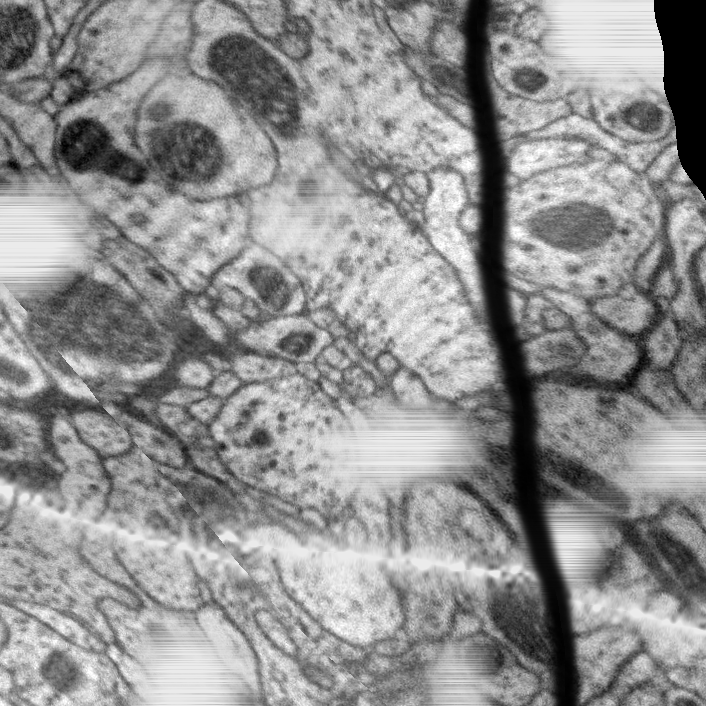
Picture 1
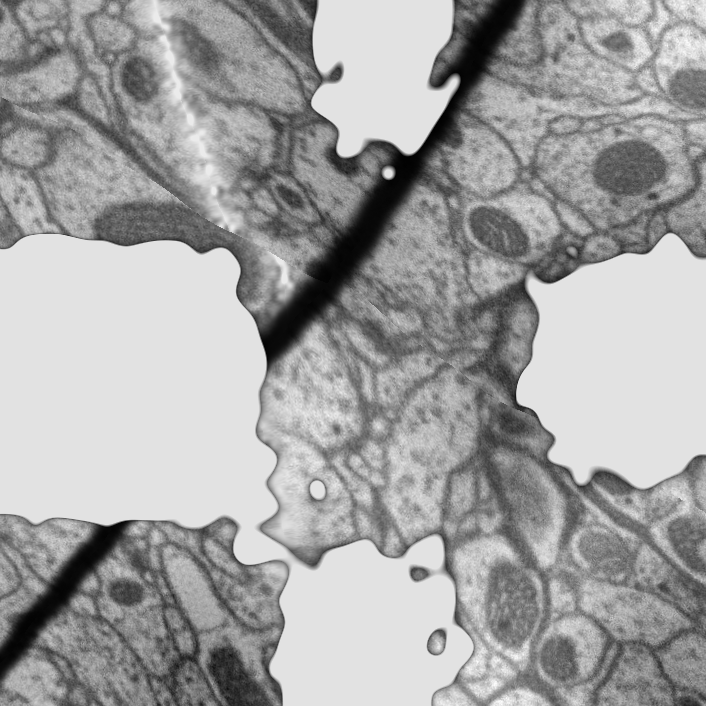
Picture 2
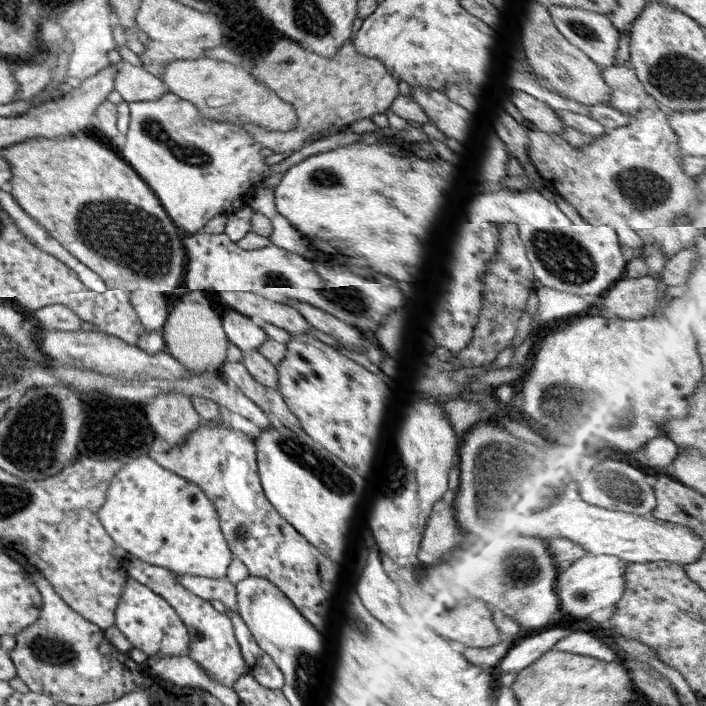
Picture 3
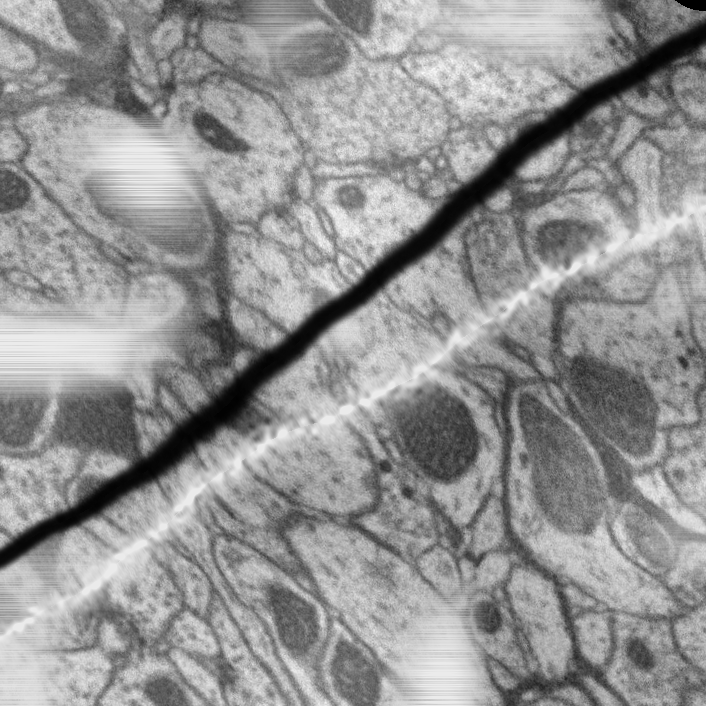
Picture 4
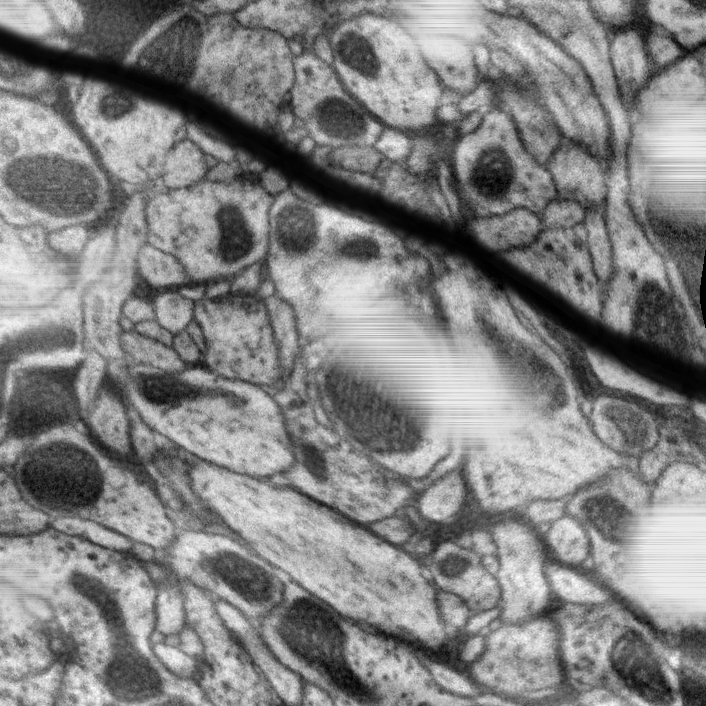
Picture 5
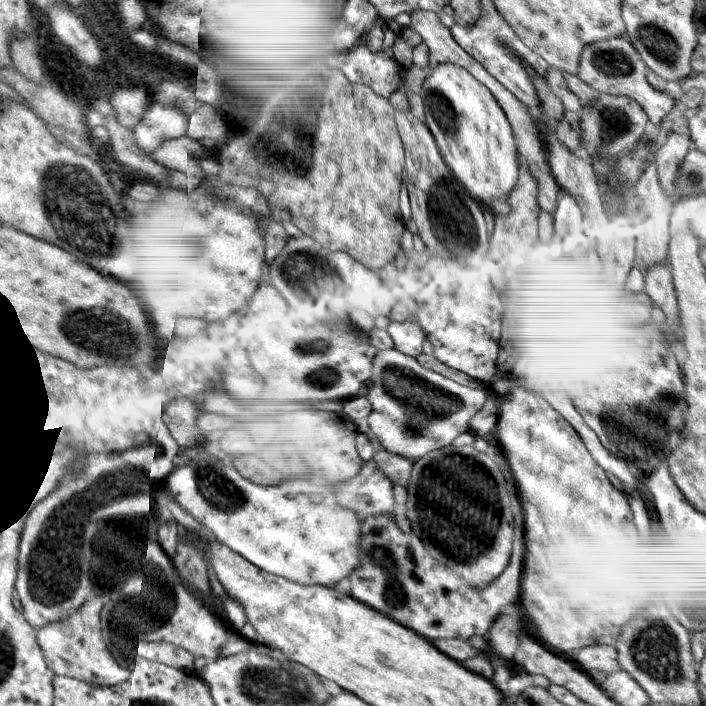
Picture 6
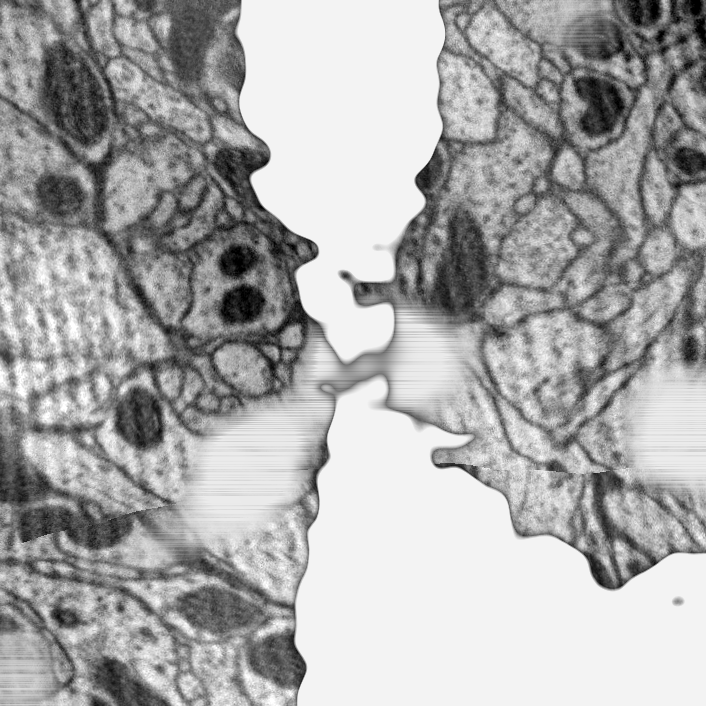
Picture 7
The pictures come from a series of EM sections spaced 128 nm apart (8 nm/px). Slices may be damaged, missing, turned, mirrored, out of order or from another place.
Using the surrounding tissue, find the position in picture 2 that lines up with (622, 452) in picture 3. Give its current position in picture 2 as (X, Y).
(609, 517)

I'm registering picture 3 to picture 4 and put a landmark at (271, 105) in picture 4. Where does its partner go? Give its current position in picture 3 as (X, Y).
(228, 123)

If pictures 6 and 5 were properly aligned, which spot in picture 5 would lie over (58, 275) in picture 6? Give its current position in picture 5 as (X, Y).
(1, 122)

